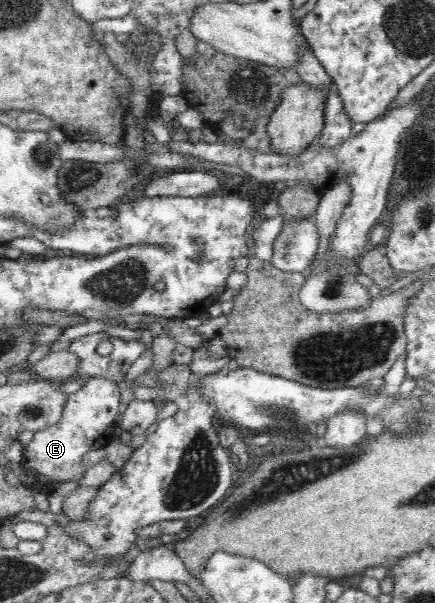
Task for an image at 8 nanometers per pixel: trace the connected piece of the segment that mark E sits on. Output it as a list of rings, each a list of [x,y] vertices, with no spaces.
[[[105,378],[89,379],[79,390],[69,393],[63,404],[61,419],[57,424],[34,434],[33,441],[26,446],[22,464],[30,473],[50,478],[54,485],[79,480],[85,469],[79,465],[81,456],[89,450],[105,448],[105,444],[117,435],[115,421],[121,404],[117,383]]]

